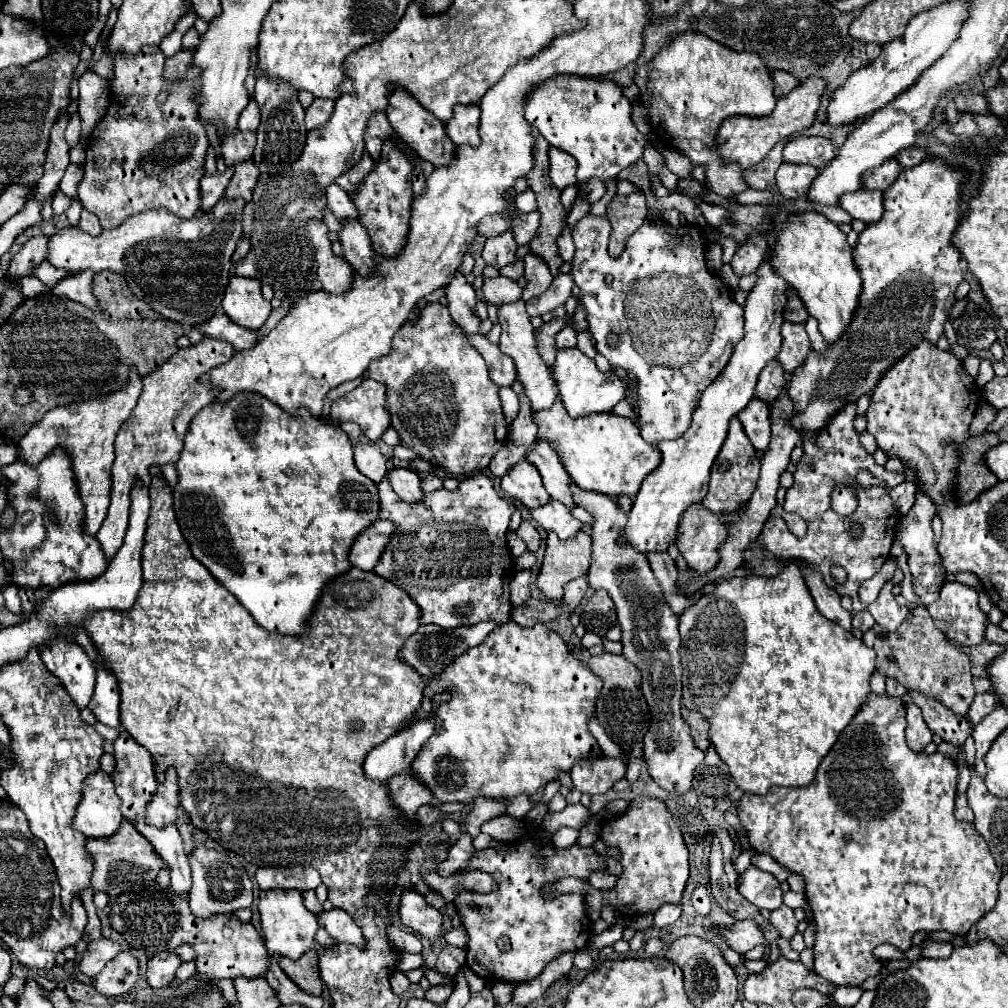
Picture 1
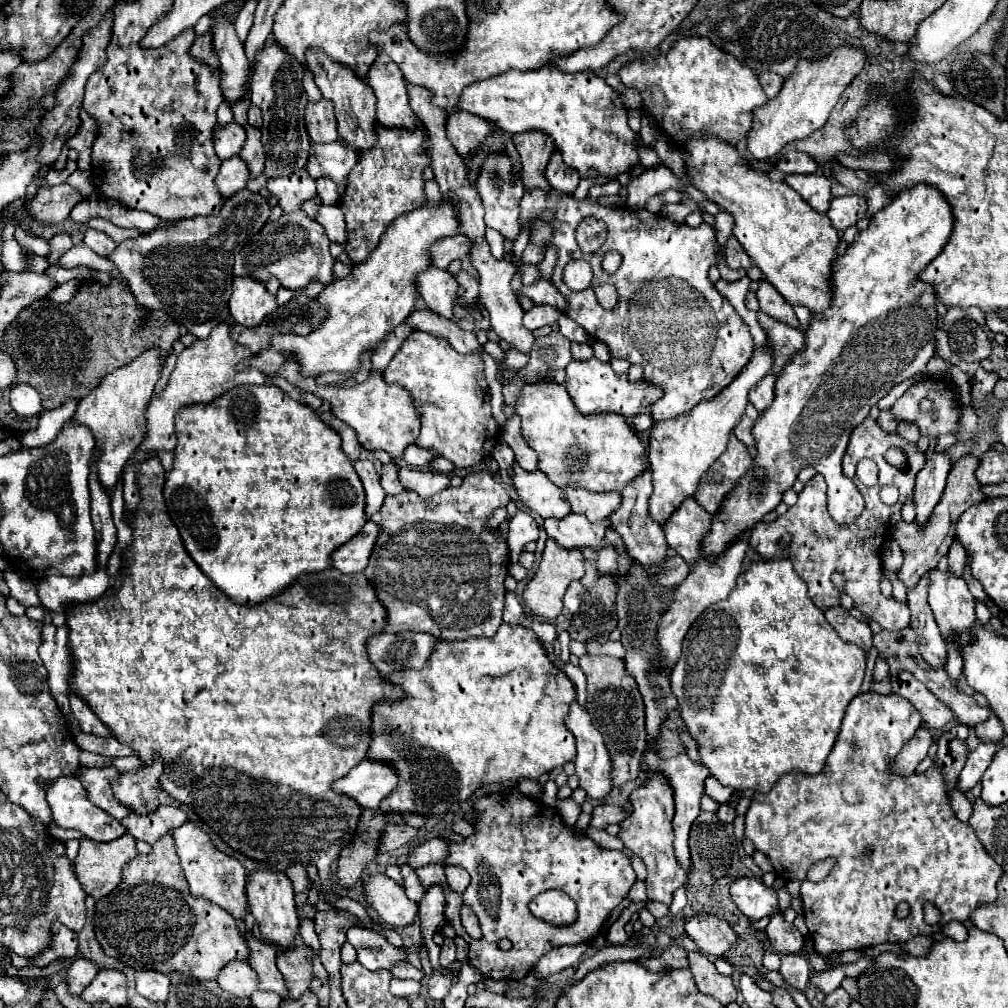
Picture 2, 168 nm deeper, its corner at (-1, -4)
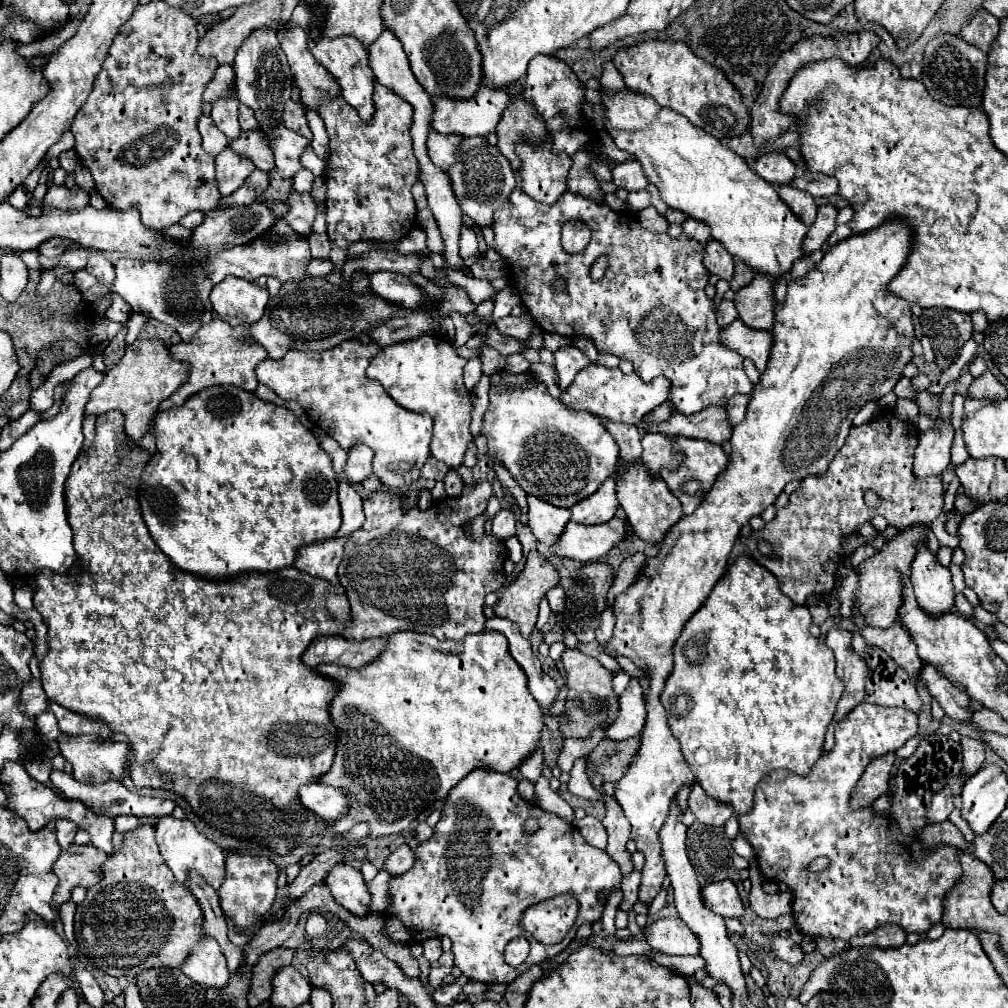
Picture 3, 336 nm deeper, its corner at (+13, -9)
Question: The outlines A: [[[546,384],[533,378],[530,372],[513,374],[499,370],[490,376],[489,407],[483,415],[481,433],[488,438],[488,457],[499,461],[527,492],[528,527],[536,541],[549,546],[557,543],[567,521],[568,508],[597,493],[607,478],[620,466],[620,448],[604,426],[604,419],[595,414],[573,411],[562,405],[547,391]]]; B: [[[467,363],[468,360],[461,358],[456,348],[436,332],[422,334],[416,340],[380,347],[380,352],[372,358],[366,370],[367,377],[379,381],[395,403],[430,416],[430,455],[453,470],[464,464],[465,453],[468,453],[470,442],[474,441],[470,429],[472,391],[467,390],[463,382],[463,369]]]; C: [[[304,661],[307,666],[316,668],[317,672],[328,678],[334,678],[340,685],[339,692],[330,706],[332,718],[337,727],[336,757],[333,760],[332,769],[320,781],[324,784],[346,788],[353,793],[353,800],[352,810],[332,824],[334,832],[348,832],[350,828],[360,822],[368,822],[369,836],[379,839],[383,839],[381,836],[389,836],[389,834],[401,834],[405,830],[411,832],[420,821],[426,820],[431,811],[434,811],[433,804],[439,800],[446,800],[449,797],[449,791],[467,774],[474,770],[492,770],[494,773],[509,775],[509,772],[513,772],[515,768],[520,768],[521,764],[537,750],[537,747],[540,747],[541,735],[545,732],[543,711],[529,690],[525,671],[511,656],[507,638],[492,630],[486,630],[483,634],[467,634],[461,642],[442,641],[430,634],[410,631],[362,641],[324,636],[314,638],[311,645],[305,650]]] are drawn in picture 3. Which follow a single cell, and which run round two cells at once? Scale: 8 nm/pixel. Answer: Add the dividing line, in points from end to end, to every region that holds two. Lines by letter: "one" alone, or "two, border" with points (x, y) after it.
A: two, border (528, 495), (532, 494), (567, 509)
B: one
C: two, border (388, 637), (387, 647), (371, 663), (357, 668), (330, 662), (315, 667)

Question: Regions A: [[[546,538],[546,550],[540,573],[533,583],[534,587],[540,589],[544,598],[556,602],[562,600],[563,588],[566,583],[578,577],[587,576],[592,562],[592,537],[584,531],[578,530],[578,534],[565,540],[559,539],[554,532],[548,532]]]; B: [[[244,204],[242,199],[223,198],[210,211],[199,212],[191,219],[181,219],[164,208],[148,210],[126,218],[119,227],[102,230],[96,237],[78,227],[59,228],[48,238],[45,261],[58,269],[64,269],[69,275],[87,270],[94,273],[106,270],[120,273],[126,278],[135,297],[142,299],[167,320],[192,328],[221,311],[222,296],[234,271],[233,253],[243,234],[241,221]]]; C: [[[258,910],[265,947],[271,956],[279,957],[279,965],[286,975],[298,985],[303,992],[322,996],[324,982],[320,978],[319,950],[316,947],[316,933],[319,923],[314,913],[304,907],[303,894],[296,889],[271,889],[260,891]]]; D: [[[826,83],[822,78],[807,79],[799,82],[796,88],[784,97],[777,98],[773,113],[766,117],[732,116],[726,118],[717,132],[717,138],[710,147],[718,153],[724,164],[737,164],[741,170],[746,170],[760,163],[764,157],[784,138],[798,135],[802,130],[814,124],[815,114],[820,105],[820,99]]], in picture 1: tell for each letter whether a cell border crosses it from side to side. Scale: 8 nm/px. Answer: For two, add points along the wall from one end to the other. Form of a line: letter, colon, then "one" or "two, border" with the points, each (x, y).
A: one
B: one
C: two, border (315, 947), (309, 948), (296, 960), (291, 960), (285, 956), (279, 958)
D: one

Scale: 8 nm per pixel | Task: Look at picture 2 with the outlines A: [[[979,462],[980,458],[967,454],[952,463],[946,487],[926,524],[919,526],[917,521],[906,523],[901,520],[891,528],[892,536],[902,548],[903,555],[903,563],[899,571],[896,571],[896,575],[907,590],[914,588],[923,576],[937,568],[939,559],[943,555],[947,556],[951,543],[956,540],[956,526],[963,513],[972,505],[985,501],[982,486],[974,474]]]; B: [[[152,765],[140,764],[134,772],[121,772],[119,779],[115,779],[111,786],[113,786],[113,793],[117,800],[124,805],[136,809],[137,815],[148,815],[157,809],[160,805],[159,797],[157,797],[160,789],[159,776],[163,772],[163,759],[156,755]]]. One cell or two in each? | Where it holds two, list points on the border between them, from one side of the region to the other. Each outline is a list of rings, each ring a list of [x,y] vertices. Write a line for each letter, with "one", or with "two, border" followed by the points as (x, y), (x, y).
A: one
B: one

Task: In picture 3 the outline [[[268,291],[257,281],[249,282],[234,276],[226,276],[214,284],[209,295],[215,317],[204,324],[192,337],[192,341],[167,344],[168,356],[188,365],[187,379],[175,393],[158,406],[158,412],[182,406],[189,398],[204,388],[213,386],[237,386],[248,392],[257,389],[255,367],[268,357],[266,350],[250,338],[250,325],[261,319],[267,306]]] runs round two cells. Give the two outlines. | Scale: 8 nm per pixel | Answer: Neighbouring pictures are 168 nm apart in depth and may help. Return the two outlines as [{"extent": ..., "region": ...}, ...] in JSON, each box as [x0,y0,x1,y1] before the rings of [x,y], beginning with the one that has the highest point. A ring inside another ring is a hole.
[{"extent":[209,275,269,327],"region":[[[230,275],[219,284],[214,284],[209,295],[214,315],[231,327],[251,325],[260,320],[269,299],[267,288],[260,286],[257,281],[249,282]]]},{"extent":[158,317,268,412],"region":[[[213,317],[208,324],[204,324],[192,337],[192,341],[180,341],[177,344],[167,344],[168,356],[188,365],[187,379],[175,393],[158,406],[158,412],[182,406],[189,398],[204,388],[213,386],[237,386],[248,392],[257,389],[258,381],[255,367],[268,357],[266,350],[257,345],[249,334],[250,325],[231,327],[227,322]]]}]

